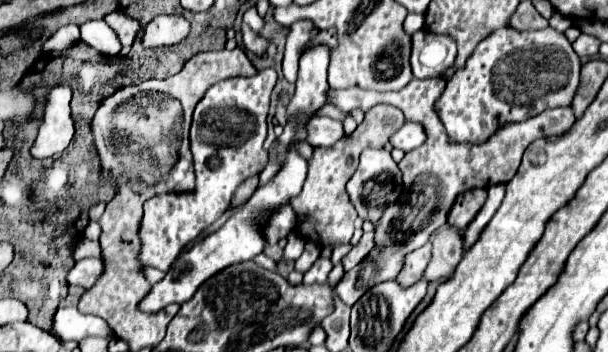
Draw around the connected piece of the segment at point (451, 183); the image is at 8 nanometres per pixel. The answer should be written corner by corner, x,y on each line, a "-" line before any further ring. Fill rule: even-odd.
414,78
406,88
398,92
380,94
380,92
362,90
362,88
344,90
344,92
338,92
338,96
334,96
334,92
328,92
328,104
334,104
342,112
350,112
354,108
368,112
374,104
394,104
404,112
406,122
418,122
422,124
426,132
424,144
420,148
406,152
406,156
398,162
398,168
402,172
404,194
392,206
388,206
382,218
378,220
376,234
374,234
376,246
358,266
354,266
350,272
344,274
344,278
340,280
336,288
338,298
346,306
356,304
358,298
364,292
368,292
372,286
386,282
386,280
394,280
404,266
406,254
424,246
430,240
430,236
442,224
446,224
448,214
458,194
462,194
464,190
472,190
472,188
490,188
498,184
508,184
514,178
520,166
520,160
522,160
520,146
528,146
530,142
542,136
558,136
564,130
570,130
570,126
576,120
570,106
560,106
560,108
544,110
542,114
526,120
528,124
520,122
514,128
508,124
506,128
502,128
502,132
498,132
498,136
490,138
486,144
480,144
480,146
450,144
446,140
446,132
442,132
442,122
438,120
438,114
434,112
434,100
438,100
438,96
442,94
444,84
446,82
442,78
430,78
430,80
-
512,134
516,138
514,144
512,144

